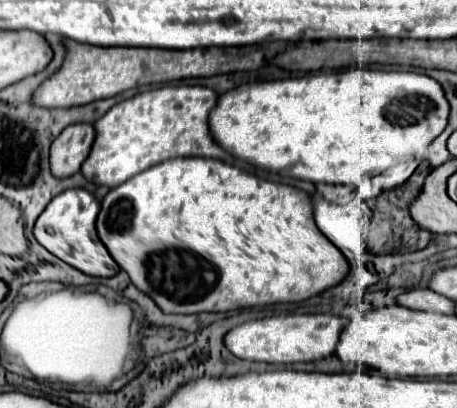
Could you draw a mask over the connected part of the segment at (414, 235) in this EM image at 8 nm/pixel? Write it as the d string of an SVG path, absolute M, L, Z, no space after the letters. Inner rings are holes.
M420 166L402 186L396 186L396 188L392 188L392 190L386 190L386 192L382 192L376 200L374 200L374 214L372 214L372 218L370 218L370 234L368 234L368 250L372 252L372 254L394 254L394 252L400 252L400 254L406 254L406 252L416 252L416 250L422 250L422 248L426 248L426 244L428 242L432 242L432 238L434 238L434 234L428 234L426 230L422 230L422 228L418 228L416 224L414 224L414 220L410 218L410 212L408 212L408 206L410 206L410 202L418 196L418 192L420 192L420 188L422 188L422 184L424 184L424 176L426 176L426 172L424 172L424 168Z

